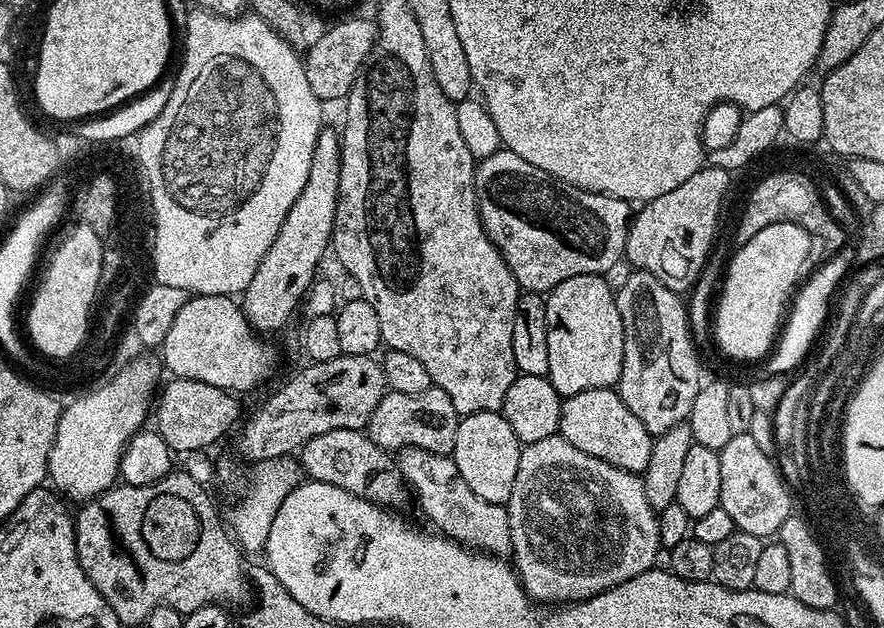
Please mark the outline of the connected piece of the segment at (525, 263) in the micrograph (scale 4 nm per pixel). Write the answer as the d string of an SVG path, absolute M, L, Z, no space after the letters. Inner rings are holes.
M507 150L490 154L477 163L474 186L482 226L525 292L547 294L566 278L608 274L624 256L628 226L634 215L629 201L570 186Z

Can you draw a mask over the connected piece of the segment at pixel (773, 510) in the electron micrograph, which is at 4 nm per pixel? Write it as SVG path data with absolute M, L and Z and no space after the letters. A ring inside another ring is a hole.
M748 432L733 434L730 442L719 449L722 466L722 494L720 507L734 518L737 529L746 534L761 538L772 538L777 535L791 514L793 493L790 491L777 461L769 453L759 449L754 438Z

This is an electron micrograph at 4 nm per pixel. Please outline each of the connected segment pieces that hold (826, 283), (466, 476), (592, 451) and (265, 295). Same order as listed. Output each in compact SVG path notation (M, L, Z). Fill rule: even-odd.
M845 244L837 253L828 258L830 260L822 265L809 278L808 282L806 280L799 287L797 294L793 297L777 341L767 359L766 365L768 364L768 369L766 370L769 375L788 374L788 371L794 369L803 360L826 318L832 294L845 276L848 267L853 264L855 258L855 250L850 244Z
M475 412L463 417L458 426L458 434L454 438L454 450L451 458L458 466L458 474L478 498L486 498L486 502L507 505L510 490L514 490L514 477L518 474L518 458L521 450L520 439L510 430L510 422L500 412Z
M615 387L582 390L582 394L563 397L560 405L560 431L570 446L578 446L586 454L598 458L615 468L643 474L650 462L650 450L654 443L651 432L630 414Z
M329 126L321 127L318 142L314 142L314 158L310 158L310 174L306 174L306 186L298 194L298 202L290 206L278 238L270 242L270 250L258 262L250 286L242 294L244 316L260 334L276 332L301 307L304 295L317 279L320 259L329 251L332 243L332 227L340 193L340 136Z

